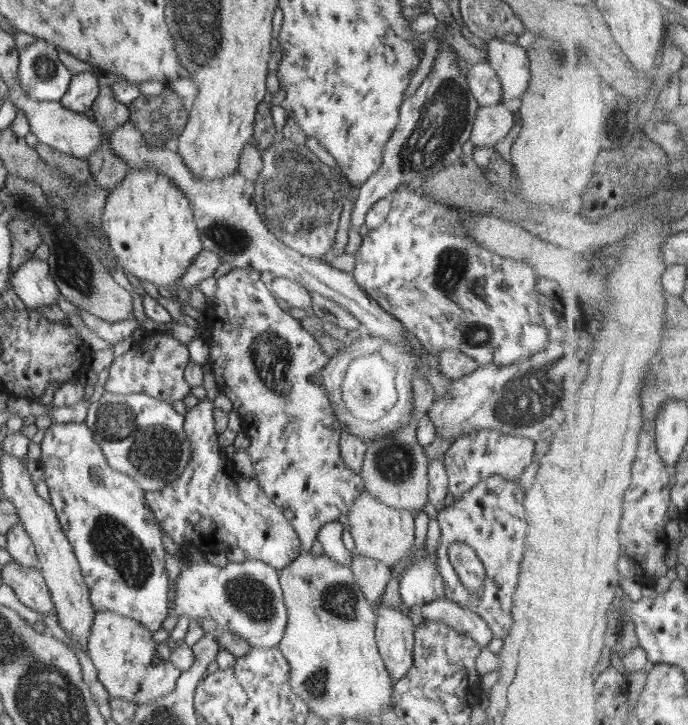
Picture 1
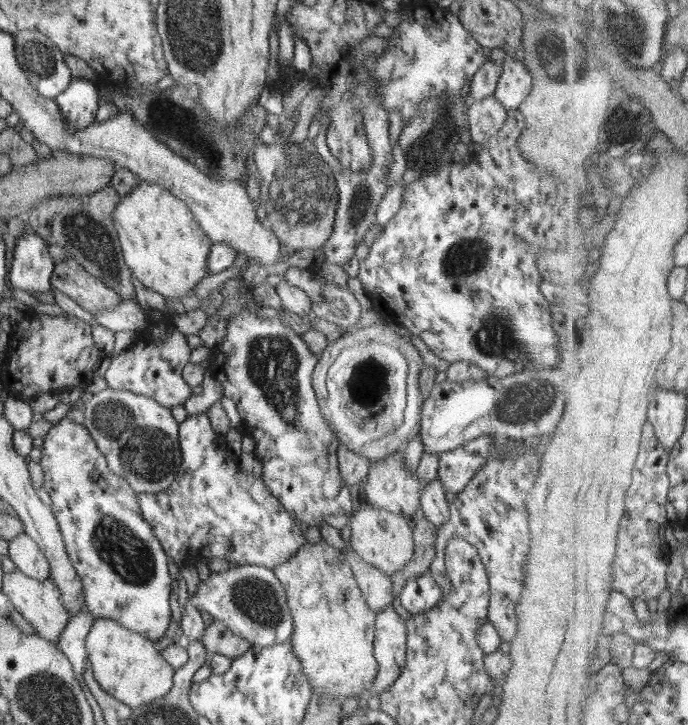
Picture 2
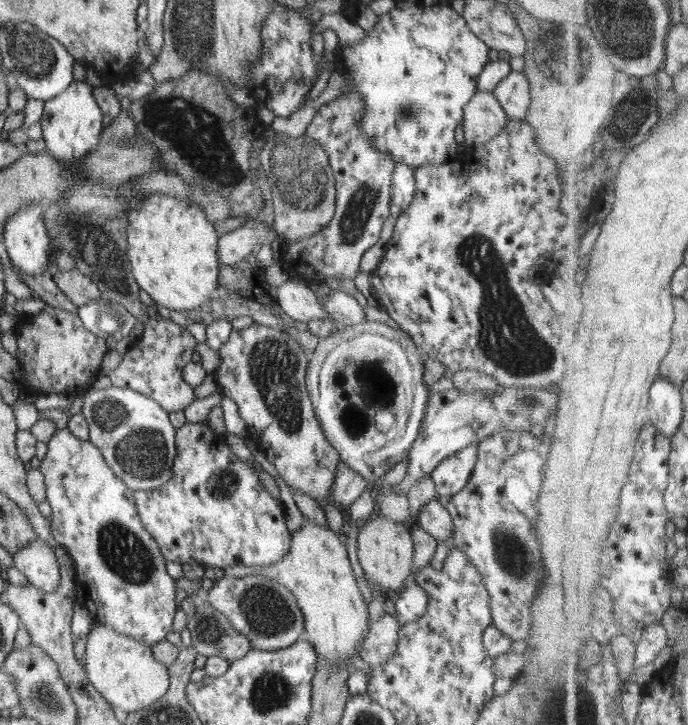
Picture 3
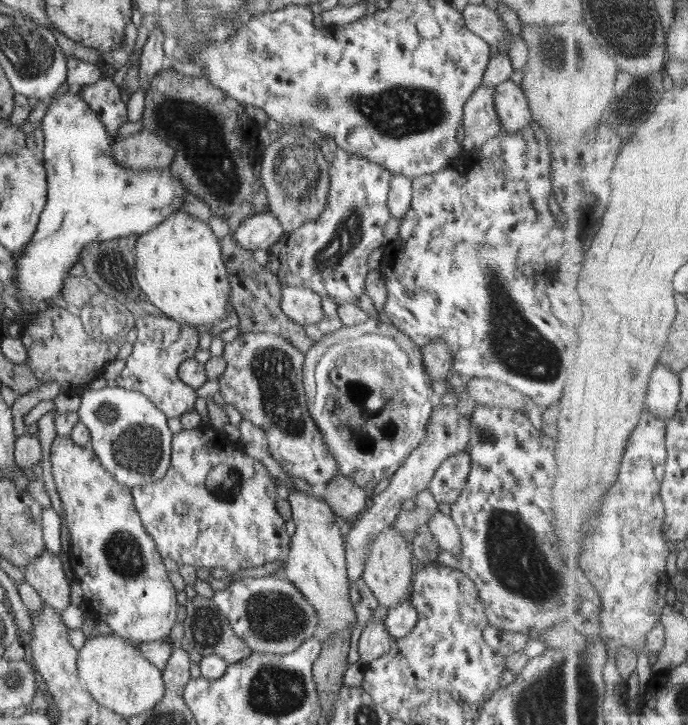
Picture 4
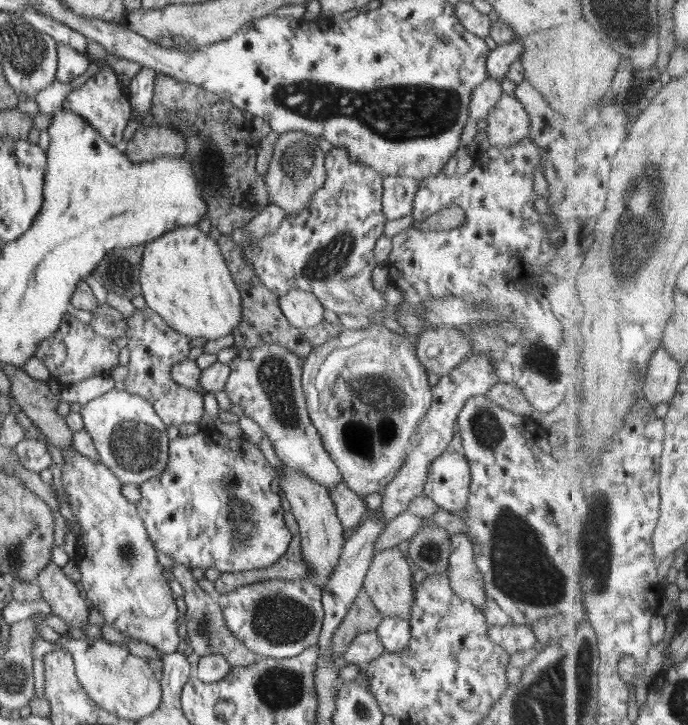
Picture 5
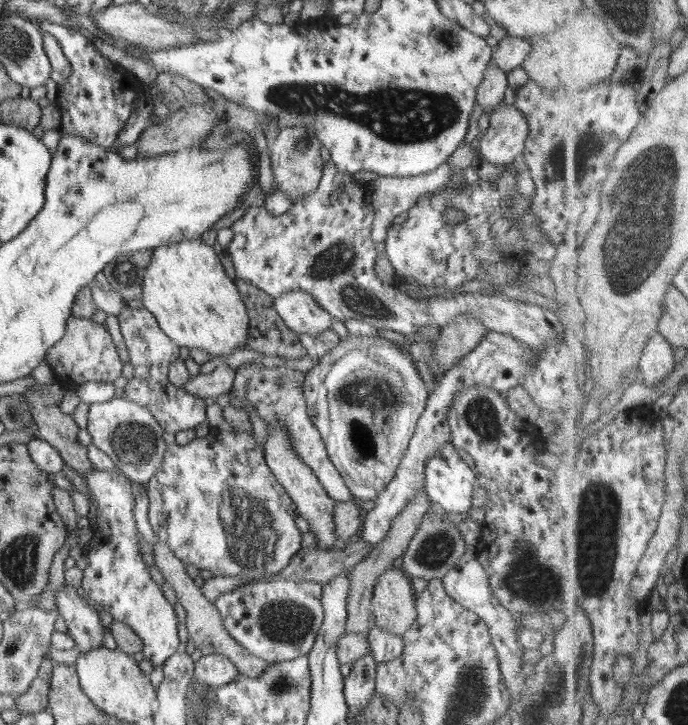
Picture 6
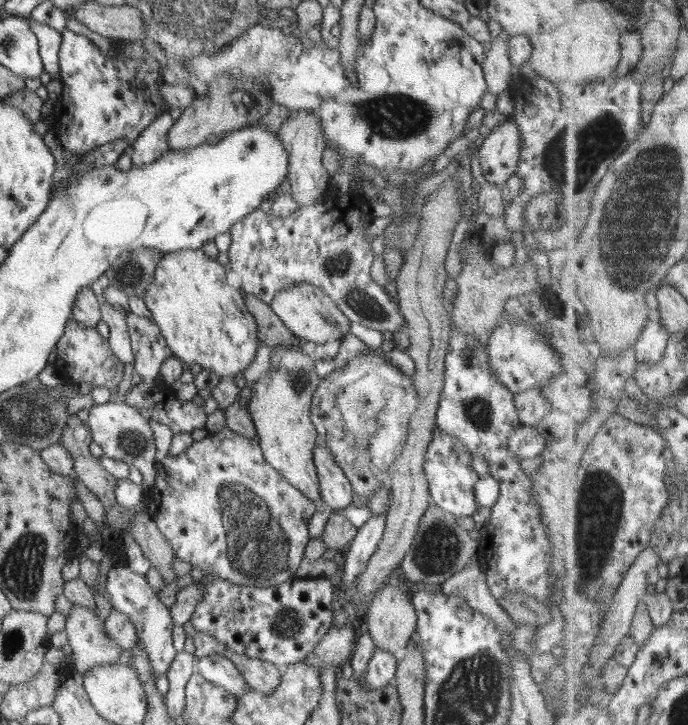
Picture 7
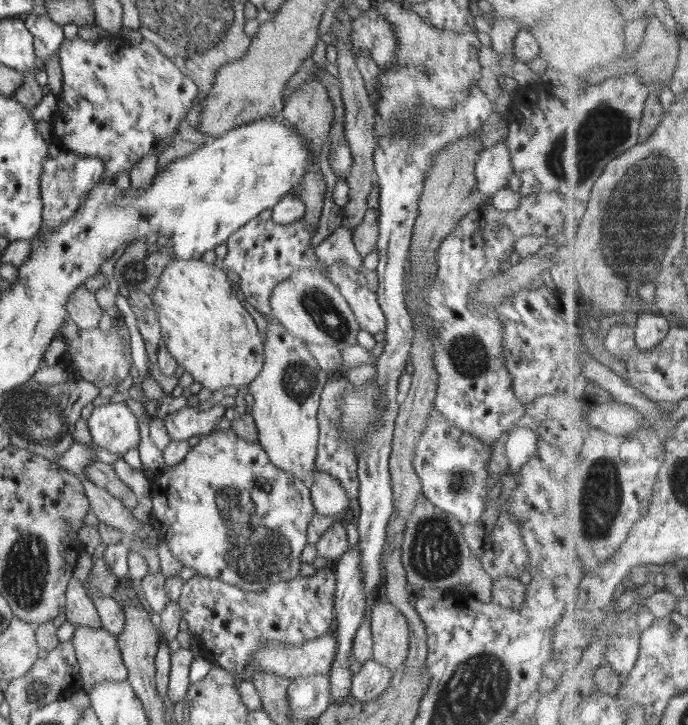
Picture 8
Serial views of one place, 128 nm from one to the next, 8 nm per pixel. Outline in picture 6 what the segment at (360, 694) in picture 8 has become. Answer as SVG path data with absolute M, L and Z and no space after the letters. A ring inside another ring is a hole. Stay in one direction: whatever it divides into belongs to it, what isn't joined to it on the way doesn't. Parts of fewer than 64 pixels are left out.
M378 625L372 627L368 633L368 642L371 644L371 655L376 666L382 662L390 662L403 655L405 642L402 636L385 631Z

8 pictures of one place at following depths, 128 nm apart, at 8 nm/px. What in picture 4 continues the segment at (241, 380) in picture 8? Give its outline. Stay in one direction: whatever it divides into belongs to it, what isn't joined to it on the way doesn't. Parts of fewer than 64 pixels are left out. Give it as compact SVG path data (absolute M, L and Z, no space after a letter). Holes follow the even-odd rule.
M185 211L174 212L154 230L141 235L136 242L135 277L148 302L166 317L197 331L199 326L211 324L214 327L228 319L226 303L231 293L230 283L221 256L221 242L213 234L208 222L200 222Z

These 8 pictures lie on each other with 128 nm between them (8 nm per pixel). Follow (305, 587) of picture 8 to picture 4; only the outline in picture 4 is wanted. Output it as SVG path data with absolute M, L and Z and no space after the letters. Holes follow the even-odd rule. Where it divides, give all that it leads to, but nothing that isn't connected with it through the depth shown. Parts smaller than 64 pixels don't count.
M276 574L246 577L241 581L232 582L228 588L216 591L212 599L229 620L233 631L253 652L292 653L307 638L313 636L319 624L316 610L308 604L303 594L289 580Z

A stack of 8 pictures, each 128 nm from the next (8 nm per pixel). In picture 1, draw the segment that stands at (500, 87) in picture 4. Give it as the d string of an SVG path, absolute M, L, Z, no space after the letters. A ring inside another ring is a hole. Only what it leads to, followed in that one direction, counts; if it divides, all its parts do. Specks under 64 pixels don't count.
M490 37L483 40L487 44L487 61L498 75L503 94L503 102L519 101L528 88L531 72L526 50L511 44L500 37Z

